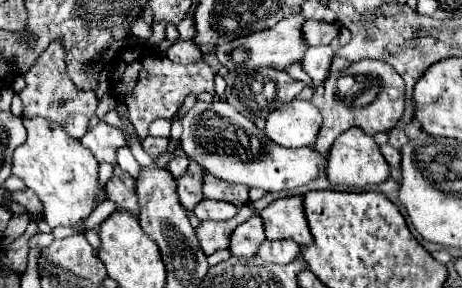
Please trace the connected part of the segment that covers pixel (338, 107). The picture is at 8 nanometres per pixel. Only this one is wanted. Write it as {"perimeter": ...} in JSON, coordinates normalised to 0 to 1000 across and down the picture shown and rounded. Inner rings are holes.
{"perimeter":[[[779,208],[727,257],[714,257],[693,299],[684,299],[675,361],[697,396],[697,438],[675,514],[706,542],[719,493],[753,444],[771,438],[801,472],[848,451],[874,389],[874,285],[861,250],[844,236],[844,222],[818,208]],[[736,271],[745,271],[745,313],[732,299]]]}

